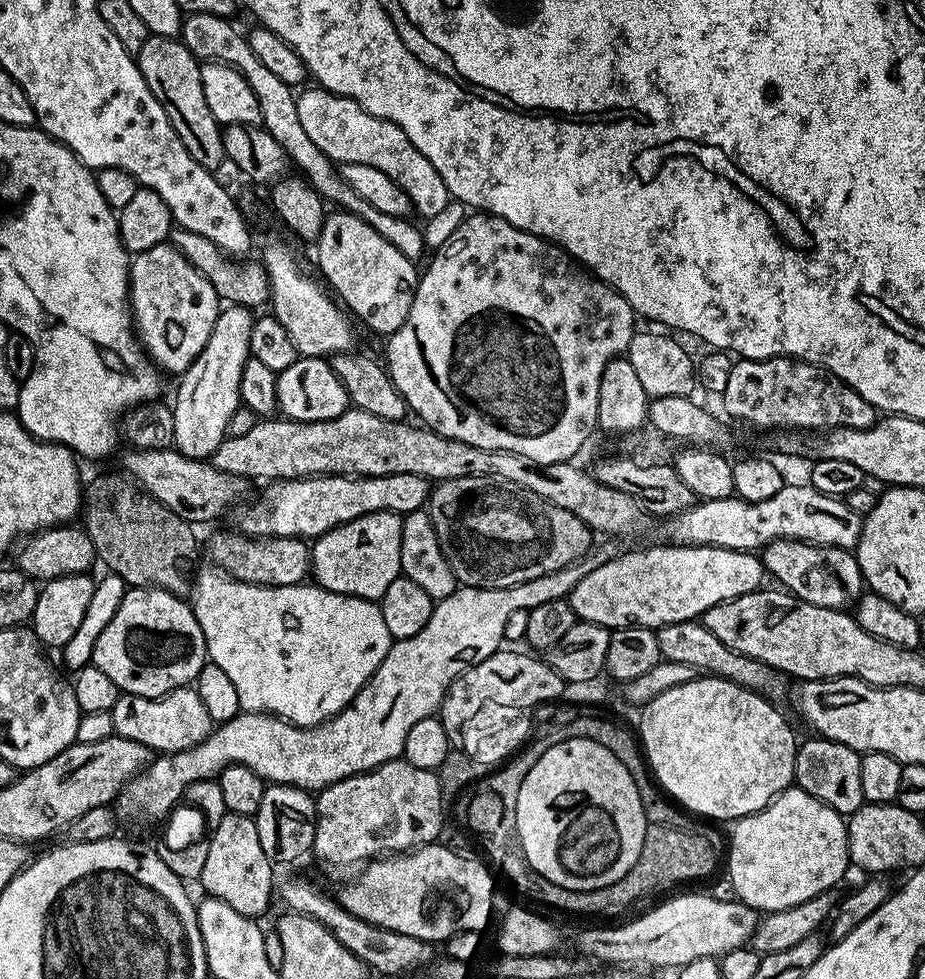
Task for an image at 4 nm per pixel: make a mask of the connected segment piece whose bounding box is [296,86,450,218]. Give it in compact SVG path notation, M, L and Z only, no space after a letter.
M319 86L311 87L305 87L305 92L296 96L298 117L307 137L322 154L337 165L374 166L374 170L390 174L393 182L410 198L415 215L427 218L440 213L450 199L448 187L442 182L438 170L430 166L428 159L417 150L414 142L410 142L410 138L406 138L397 124L379 120L350 98L328 92Z

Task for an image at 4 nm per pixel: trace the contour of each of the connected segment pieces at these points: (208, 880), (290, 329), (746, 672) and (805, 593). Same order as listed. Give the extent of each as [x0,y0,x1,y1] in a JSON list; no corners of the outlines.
[[198,812,274,914],[260,240,353,358],[655,620,785,702],[762,540,866,609]]

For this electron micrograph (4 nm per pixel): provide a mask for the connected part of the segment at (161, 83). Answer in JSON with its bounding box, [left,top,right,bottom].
[134,35,226,170]

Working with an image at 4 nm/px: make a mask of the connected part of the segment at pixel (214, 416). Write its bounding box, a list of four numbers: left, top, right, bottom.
[171,306,253,461]

